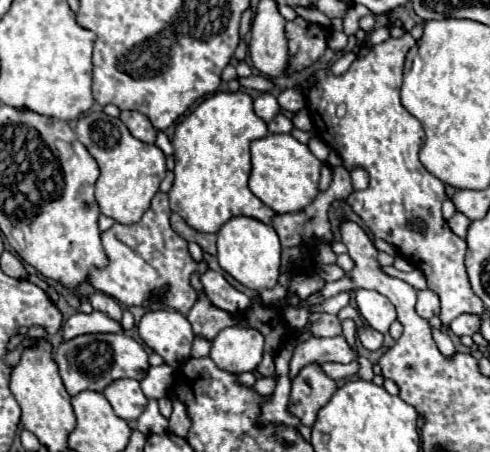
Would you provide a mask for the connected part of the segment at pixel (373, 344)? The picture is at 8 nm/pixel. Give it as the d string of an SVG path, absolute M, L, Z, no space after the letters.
M359 326L357 332L359 332L361 344L363 344L367 350L375 352L375 350L379 350L379 348L383 346L383 334L381 334L381 332L377 332L377 330L369 328L369 326Z

